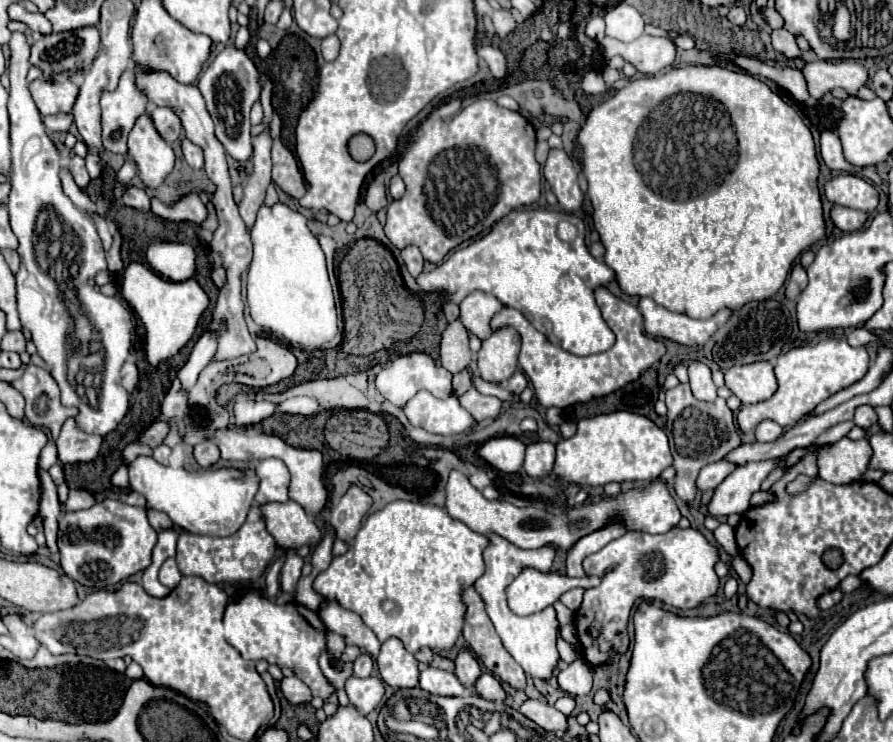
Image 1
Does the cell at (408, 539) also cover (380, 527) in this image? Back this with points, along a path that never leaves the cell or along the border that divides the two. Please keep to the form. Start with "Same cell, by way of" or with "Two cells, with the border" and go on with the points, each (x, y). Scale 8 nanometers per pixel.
Same cell, by way of (396, 531)

